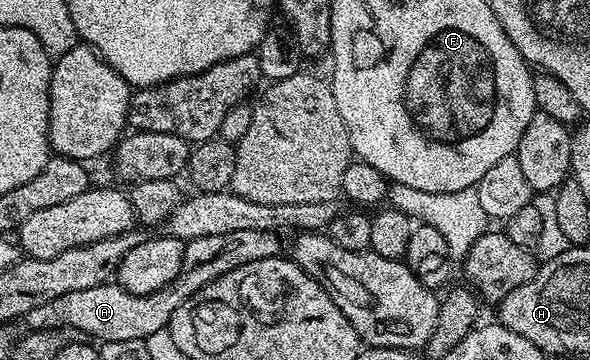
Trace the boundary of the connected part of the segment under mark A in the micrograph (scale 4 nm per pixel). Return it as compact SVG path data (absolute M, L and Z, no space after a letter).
M270 230L235 231L226 235L209 235L194 239L184 246L182 267L166 287L150 295L134 295L118 283L107 283L80 291L69 291L34 307L26 316L29 330L44 328L77 328L85 338L97 337L97 342L114 339L147 341L150 335L168 328L170 319L186 299L190 299L204 285L222 275L262 259L281 256L279 236Z

